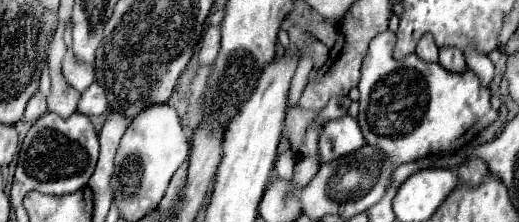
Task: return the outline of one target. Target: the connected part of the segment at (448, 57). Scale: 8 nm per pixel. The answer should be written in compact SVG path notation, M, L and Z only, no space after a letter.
M440 48L440 66L450 70L450 72L464 72L466 70L466 62L464 62L464 54L458 48Z

